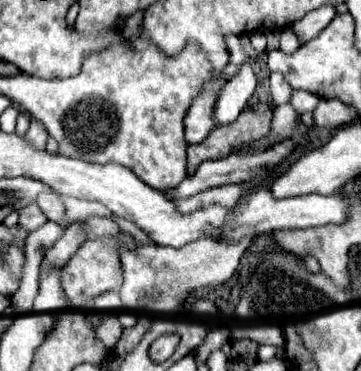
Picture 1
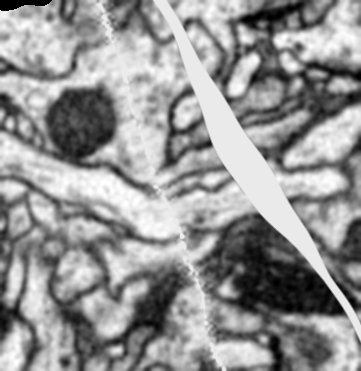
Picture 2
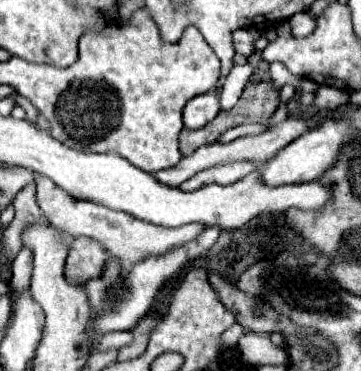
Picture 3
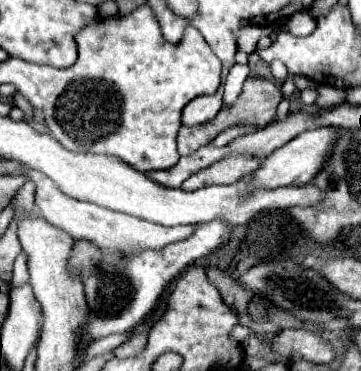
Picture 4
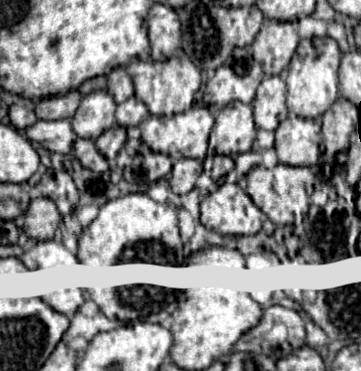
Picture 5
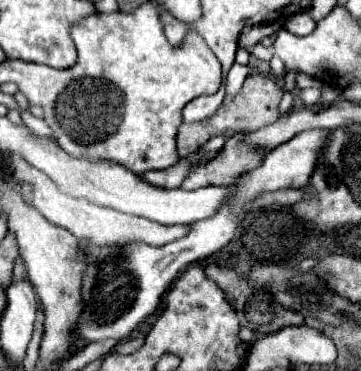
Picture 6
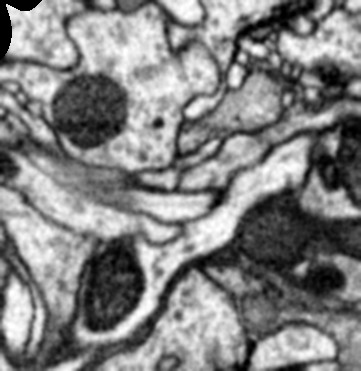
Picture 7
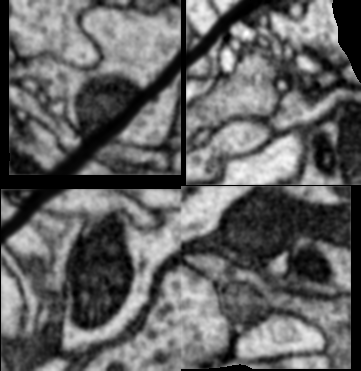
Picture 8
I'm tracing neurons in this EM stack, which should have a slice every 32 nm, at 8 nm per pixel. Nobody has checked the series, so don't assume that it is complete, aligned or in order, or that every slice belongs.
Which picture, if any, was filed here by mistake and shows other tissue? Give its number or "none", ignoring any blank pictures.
5

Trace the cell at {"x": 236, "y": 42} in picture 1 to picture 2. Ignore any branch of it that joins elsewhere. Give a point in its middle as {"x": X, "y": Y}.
{"x": 246, "y": 31}

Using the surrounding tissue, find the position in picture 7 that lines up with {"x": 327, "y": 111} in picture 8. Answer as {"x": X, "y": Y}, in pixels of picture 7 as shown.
{"x": 328, "y": 119}

